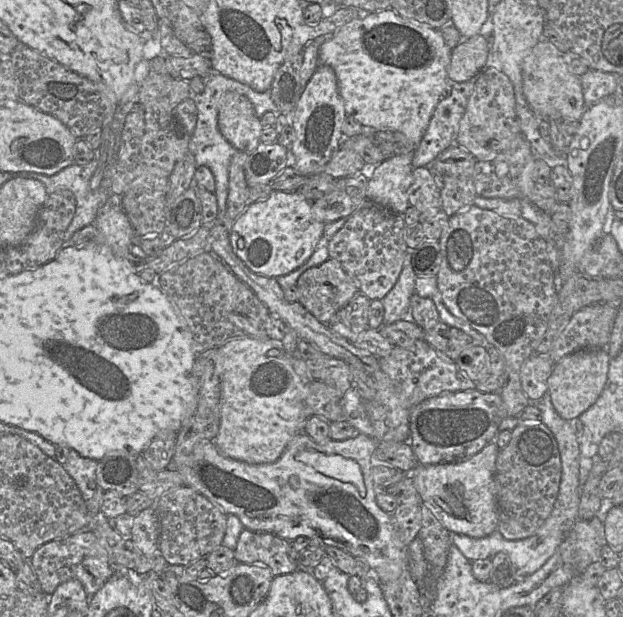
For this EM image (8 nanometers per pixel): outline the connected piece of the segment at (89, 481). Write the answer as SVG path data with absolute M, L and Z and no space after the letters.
M70 449L66 462L63 464L63 468L74 480L85 501L95 494L97 465L98 461L85 458L74 449Z

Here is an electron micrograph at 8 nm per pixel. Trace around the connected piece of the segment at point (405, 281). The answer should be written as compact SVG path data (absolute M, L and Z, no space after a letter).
M407 250L401 273L395 285L381 300L384 307L383 325L400 320L413 321L410 300L415 291L416 278L411 252Z

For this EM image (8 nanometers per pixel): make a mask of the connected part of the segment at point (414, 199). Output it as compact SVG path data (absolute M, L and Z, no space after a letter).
M415 167L409 188L409 203L419 213L441 208L440 188L428 167Z

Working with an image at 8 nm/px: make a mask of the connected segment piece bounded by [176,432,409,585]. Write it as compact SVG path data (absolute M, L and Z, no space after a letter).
M305 432L296 436L287 446L281 457L270 464L249 464L243 461L231 459L220 452L214 440L202 440L195 446L192 453L186 461L179 466L176 471L181 475L184 486L188 486L205 496L209 501L215 504L226 515L235 515L239 518L244 528L254 532L267 532L278 537L293 541L299 536L307 538L319 538L324 545L334 546L343 549L355 558L363 559L372 569L373 574L382 585L396 580L404 570L408 569L407 553L408 547L399 539L393 525L392 515L384 512L376 503L376 490L372 477L373 453L377 441L373 438L358 433L355 437L343 440L327 440L325 442L316 442L311 439Z

